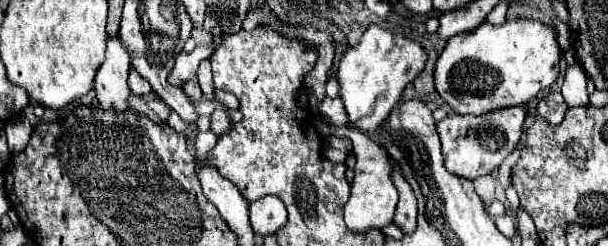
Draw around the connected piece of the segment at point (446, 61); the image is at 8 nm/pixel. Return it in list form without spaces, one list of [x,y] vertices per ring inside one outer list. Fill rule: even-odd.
[[[510,17],[502,25],[482,23],[472,31],[464,31],[462,35],[454,35],[448,39],[446,49],[440,53],[434,79],[436,91],[440,97],[460,115],[484,115],[494,109],[524,105],[534,99],[542,89],[548,89],[558,73],[560,73],[560,55],[562,49],[556,39],[556,31],[552,25],[544,25],[538,19],[530,17]]]

